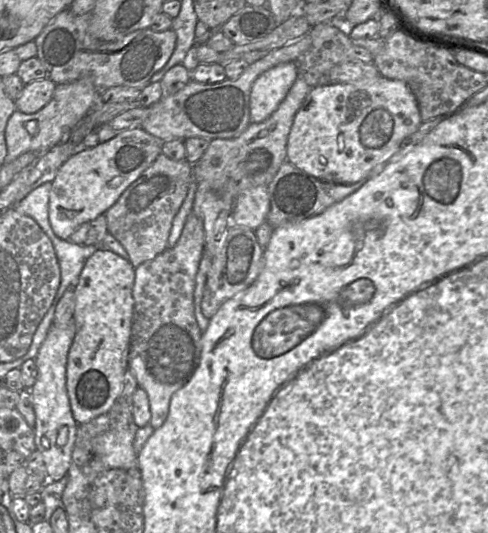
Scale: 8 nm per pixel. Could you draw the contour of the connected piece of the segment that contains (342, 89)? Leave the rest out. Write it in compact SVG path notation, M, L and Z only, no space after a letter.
M381 75L351 83L313 87L297 111L287 140L287 160L321 181L353 184L378 164L389 162L422 123L417 100L402 81Z

